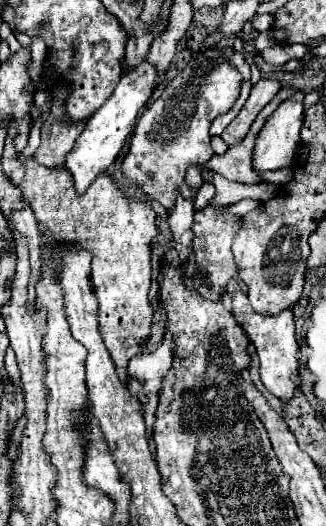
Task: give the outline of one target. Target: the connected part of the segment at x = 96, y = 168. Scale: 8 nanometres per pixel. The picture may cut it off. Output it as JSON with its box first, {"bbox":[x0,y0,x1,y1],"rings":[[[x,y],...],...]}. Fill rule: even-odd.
{"bbox":[64,62,156,196],"rings":[[[144,62],[142,66],[138,66],[132,72],[122,76],[122,80],[118,82],[112,96],[86,122],[86,128],[78,136],[78,140],[76,140],[72,152],[66,156],[66,164],[64,164],[64,168],[74,178],[74,188],[76,188],[78,196],[82,196],[88,190],[88,186],[96,180],[98,174],[106,172],[114,164],[114,160],[118,158],[118,152],[122,150],[126,138],[132,134],[132,130],[136,126],[136,116],[140,114],[140,110],[150,100],[150,96],[154,92],[154,84],[156,84],[156,70],[154,70],[152,64]]]}

